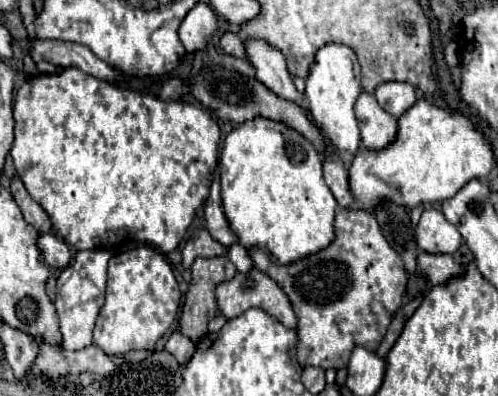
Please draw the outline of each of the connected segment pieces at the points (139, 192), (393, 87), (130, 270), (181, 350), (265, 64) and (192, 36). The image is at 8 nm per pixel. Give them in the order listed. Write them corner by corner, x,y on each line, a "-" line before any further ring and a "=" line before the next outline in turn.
70,66
70,68
64,68
60,74
38,74
38,76
34,76
32,80
28,80
20,90
18,90
18,94
16,94
16,100
14,100
14,122
16,122
16,128
14,128
14,134
16,134
16,138
14,138
14,146
12,146
12,152
10,152
10,156
12,156
12,160
14,160
14,166
16,166
16,174
18,174
18,178
24,182
24,186
26,186
26,190
28,190
28,194
44,208
44,212
48,214
48,218
50,218
50,222
52,222
52,230
60,236
60,238
64,238
64,242
68,244
68,246
74,246
76,250
110,250
110,248
114,248
114,246
118,246
118,244
122,244
124,242
124,238
128,238
128,240
138,240
138,242
148,242
148,244
152,244
154,248
158,248
158,250
162,250
164,254
168,254
168,252
172,252
178,244
180,244
180,240
184,238
184,234
186,234
186,230
188,230
188,226
190,226
190,222
192,222
192,218
194,218
194,214
196,214
196,210
204,204
204,200
208,198
208,194
210,194
210,184
212,184
212,172
214,172
214,168
216,168
216,164
218,164
218,144
220,144
220,128
218,128
218,124
216,124
216,120
214,120
214,116
212,116
212,112
208,110
208,108
200,108
200,106
194,106
194,104
186,104
186,102
178,102
178,100
166,100
166,102
162,102
160,98
156,98
156,96
150,96
150,94
140,94
140,92
134,92
134,90
128,90
128,88
118,88
118,86
112,86
112,84
108,84
108,82
104,82
104,80
98,80
98,78
92,78
90,74
84,74
82,70
78,70
78,68
74,68
74,66
=
384,82
374,92
378,104
394,118
400,118
414,102
416,90
406,82
=
138,246
134,250
112,256
108,262
106,302
94,326
94,344
100,350
104,350
108,356
126,354
130,350
154,350
158,338
162,338
170,330
172,322
176,320
178,306
180,306
180,290
178,290
176,278
172,274
172,268
168,266
168,262
158,250
150,246
=
178,330
178,332
174,332
174,334
168,338
168,342
164,344
164,350
170,352
170,354
174,354
176,360
178,360
180,364
184,364
184,362
194,354
196,344
194,344
188,336
180,334
180,330
=
246,38
244,48
246,48
248,62
256,72
256,78
264,86
268,86
272,92
276,92
278,96
298,102
308,112
304,96
292,84
284,54
280,50
272,48
266,40
258,40
258,38
=
200,2
198,6
194,6
178,28
180,42
190,54
204,52
212,36
216,36
216,32
218,32
218,18
212,6
208,6
208,2

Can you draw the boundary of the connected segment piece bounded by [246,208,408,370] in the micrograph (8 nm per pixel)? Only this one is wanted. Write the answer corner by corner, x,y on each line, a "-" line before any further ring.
354,208
340,210
336,214
334,226
336,226
336,240
328,248
324,248
316,254
310,254
306,258
300,258
296,262
290,262
290,264
276,264
272,260
272,256
268,256
258,246
246,248
254,266
258,270
264,270
264,274
268,274
286,292
286,296
292,302
294,314
298,318
296,358
298,358
300,366
316,366
316,368
324,368
324,370
346,368
350,362
352,348
356,344
364,346
368,350
376,350
380,346
380,342
384,340
386,330
392,322
394,312
402,304
402,296
404,296
406,282
408,282
402,258
388,246
386,238
380,234
380,226
376,226
376,218
372,212
354,210

